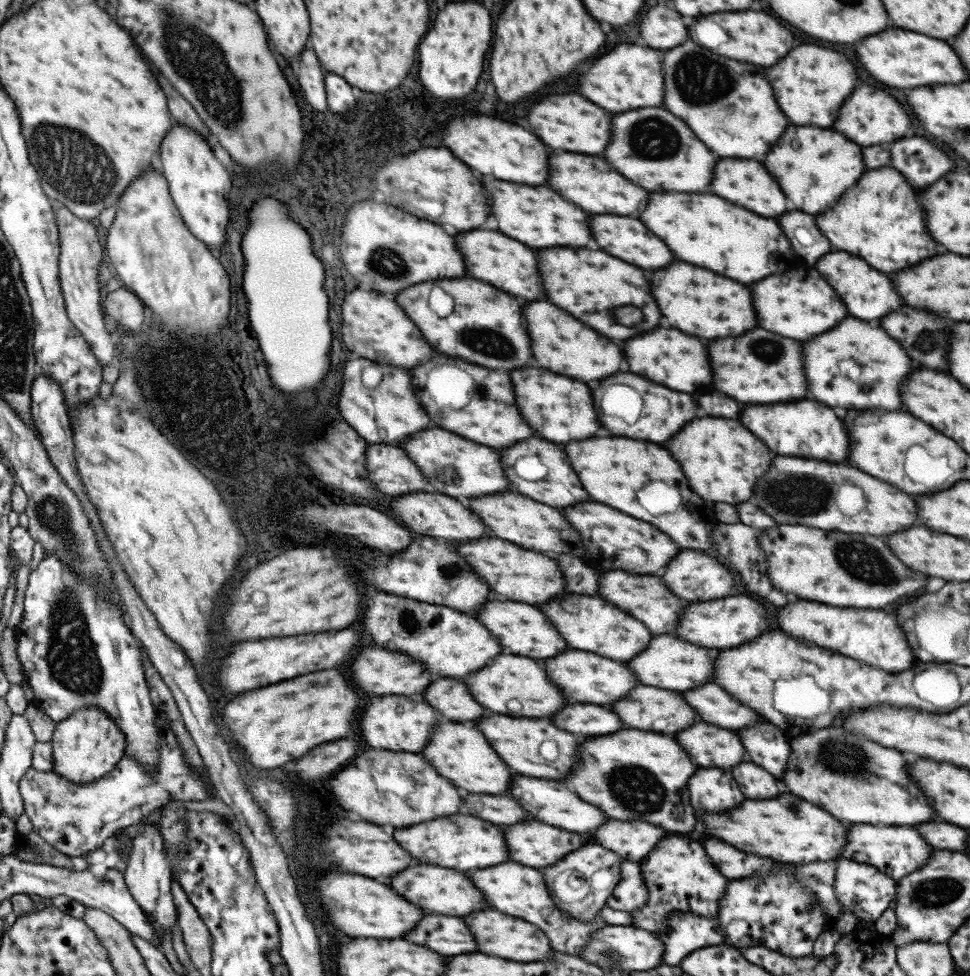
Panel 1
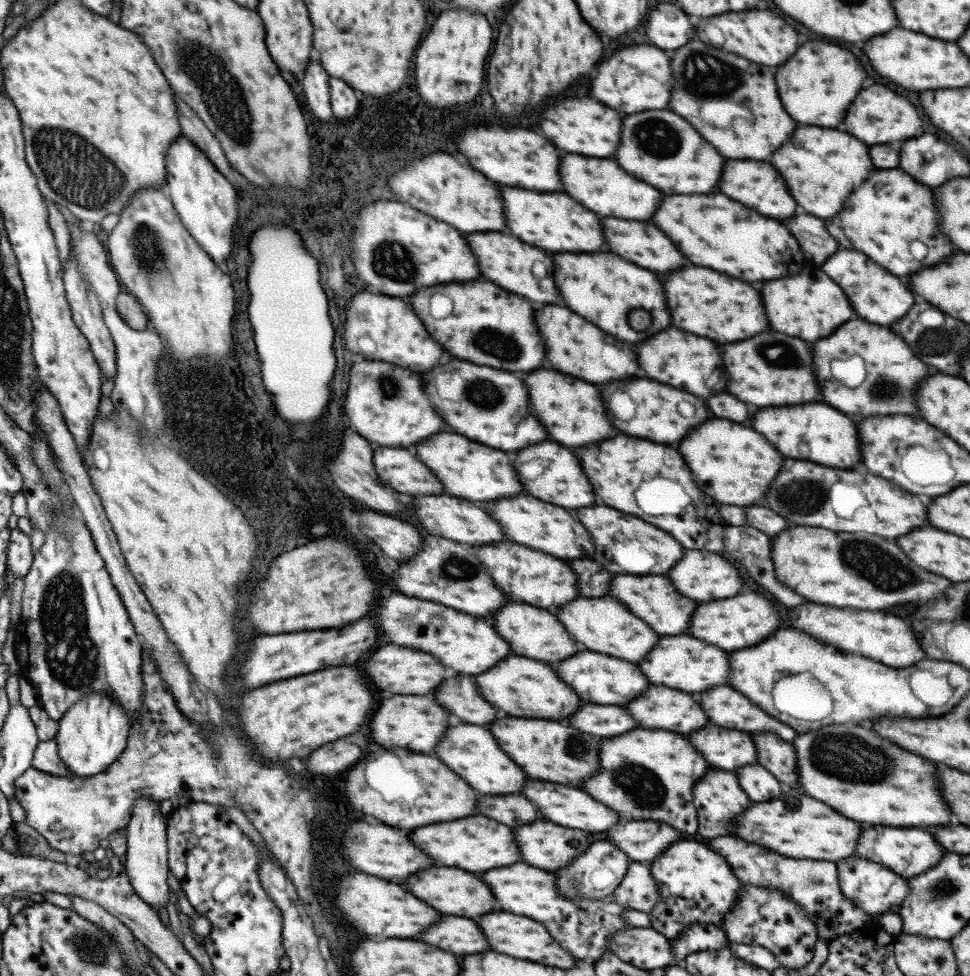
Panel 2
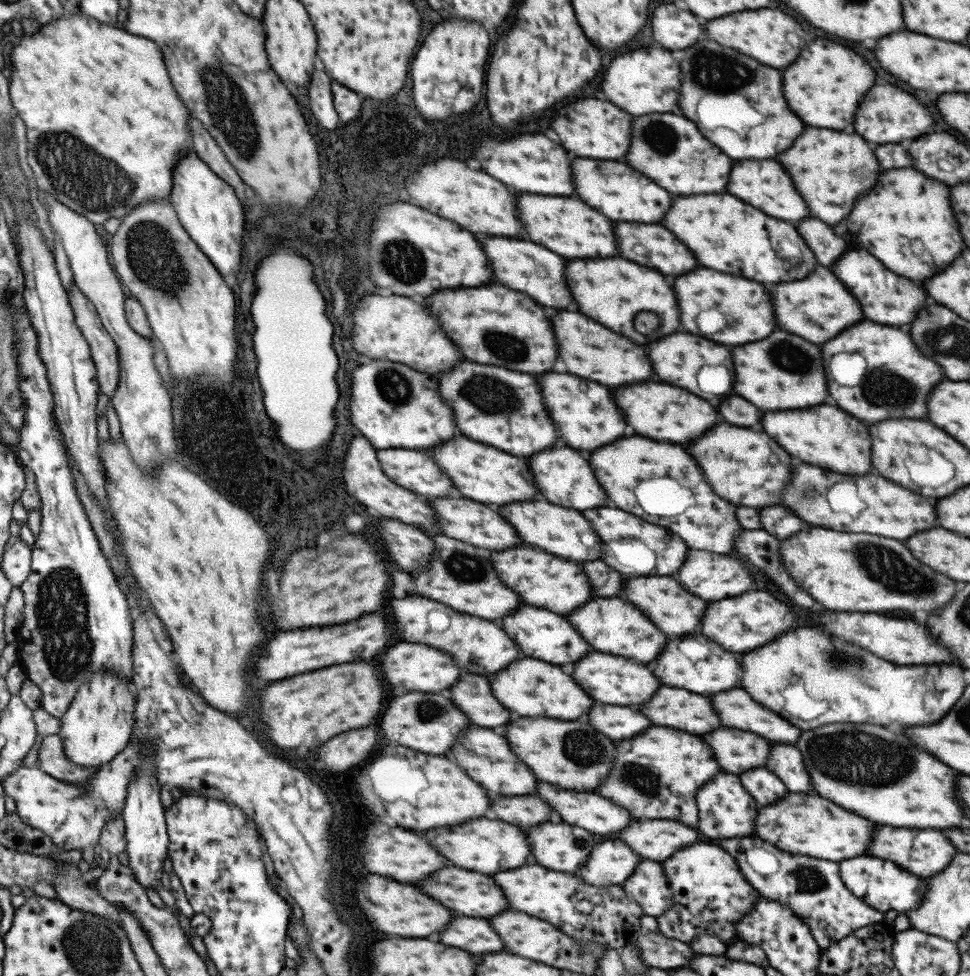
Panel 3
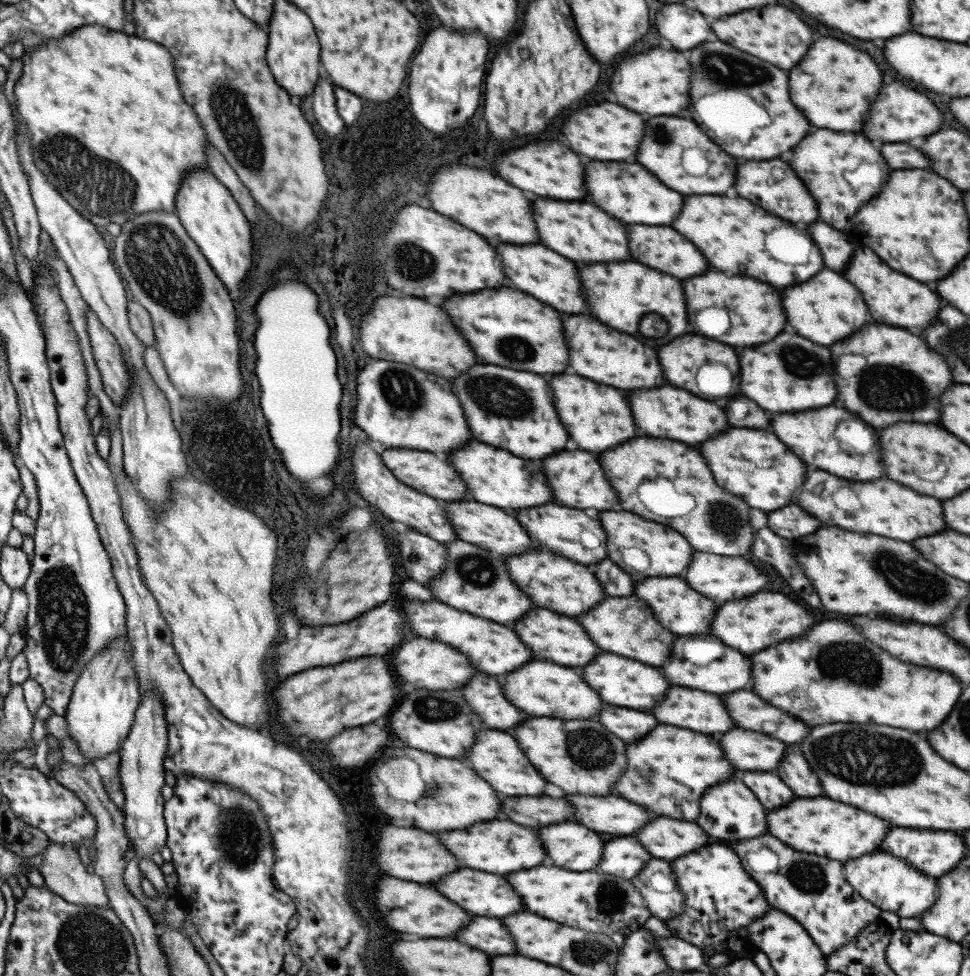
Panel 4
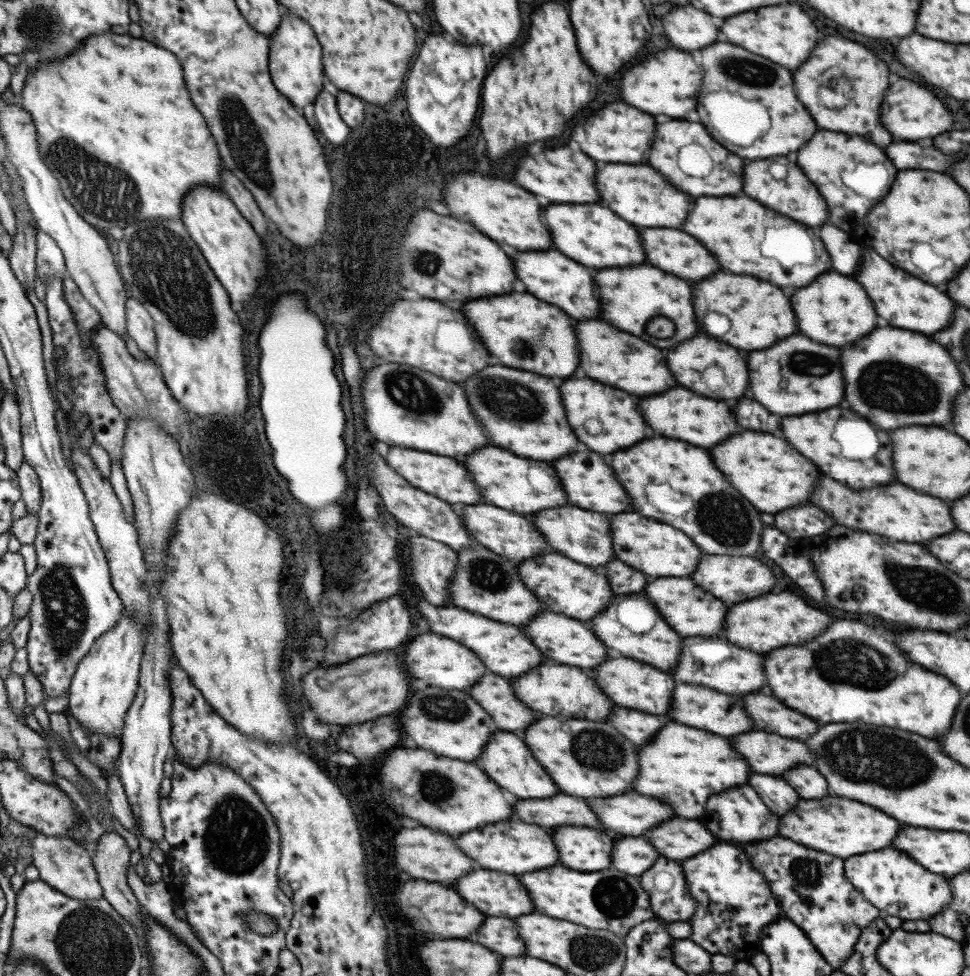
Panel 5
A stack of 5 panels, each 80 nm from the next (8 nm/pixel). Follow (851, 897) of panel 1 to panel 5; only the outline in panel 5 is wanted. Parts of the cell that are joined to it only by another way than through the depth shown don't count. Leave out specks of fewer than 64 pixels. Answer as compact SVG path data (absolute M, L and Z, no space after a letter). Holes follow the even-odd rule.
M891 846L843 859L844 876L859 894L883 914L902 920L924 920L939 912L950 900L948 878L923 869L904 852Z

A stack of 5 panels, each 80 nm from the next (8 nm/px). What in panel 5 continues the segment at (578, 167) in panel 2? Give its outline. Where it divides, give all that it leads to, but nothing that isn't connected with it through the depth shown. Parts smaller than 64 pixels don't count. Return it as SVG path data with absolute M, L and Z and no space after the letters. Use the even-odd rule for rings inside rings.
M603 164L597 166L595 172L595 188L601 196L601 202L615 212L621 220L645 226L645 228L679 228L683 218L687 216L687 210L691 208L691 198L683 192L677 192L671 184L663 180L661 174L657 174L649 166L641 164Z

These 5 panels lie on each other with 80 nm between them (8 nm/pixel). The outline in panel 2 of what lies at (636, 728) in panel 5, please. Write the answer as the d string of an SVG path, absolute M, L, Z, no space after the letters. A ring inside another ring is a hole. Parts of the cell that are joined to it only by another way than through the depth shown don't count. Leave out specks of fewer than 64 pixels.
M595 704L581 706L581 710L577 710L575 714L571 714L571 718L567 718L567 724L585 734L603 738L625 734L637 728L625 710L617 706L595 706Z

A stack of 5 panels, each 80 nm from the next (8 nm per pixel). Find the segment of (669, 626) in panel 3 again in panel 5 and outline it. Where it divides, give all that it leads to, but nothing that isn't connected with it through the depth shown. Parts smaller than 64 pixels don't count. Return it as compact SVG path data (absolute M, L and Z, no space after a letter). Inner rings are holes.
M655 578L645 584L645 596L655 604L657 612L663 616L665 624L669 624L679 636L715 636L721 630L727 606L705 594L695 586L689 578Z

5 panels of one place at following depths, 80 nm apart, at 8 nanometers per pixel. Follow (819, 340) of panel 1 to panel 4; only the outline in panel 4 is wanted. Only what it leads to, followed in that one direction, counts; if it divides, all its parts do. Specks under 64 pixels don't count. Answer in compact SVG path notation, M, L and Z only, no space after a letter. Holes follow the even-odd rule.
M867 324L863 330L851 334L843 342L829 346L833 356L859 354L863 356L863 368L851 378L851 382L835 380L837 402L845 404L861 421L871 426L889 426L896 422L937 422L939 404L937 396L953 384L945 362L927 350L921 338L883 324Z

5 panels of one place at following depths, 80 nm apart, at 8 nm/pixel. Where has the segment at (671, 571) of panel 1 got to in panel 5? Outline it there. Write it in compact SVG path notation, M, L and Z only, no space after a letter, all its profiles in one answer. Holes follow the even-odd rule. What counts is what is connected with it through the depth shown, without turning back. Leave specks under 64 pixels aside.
M701 554L695 572L691 574L691 580L703 588L705 592L713 594L715 598L723 600L723 602L741 602L747 598L755 598L761 596L763 592L769 592L771 586L775 584L775 578L771 574L769 567L761 564L758 559L750 556L707 556Z

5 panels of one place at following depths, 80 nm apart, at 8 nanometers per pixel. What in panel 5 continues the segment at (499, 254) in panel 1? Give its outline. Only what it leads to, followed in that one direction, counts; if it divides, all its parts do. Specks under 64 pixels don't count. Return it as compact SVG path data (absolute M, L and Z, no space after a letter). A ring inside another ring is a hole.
M555 250L517 252L515 256L511 256L511 260L513 260L517 280L537 300L553 304L573 318L597 318L599 316L599 300L595 296L595 286L591 282L591 268L579 266L577 262L569 260L567 256Z

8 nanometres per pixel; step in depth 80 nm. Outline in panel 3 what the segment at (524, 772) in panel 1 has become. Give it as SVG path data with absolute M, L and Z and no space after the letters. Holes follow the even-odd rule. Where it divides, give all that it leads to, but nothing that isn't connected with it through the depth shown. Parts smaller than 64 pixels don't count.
M519 718L505 724L503 736L511 752L531 770L531 774L547 784L565 790L591 792L607 776L615 754L613 740L591 730L585 722L559 722L553 718Z

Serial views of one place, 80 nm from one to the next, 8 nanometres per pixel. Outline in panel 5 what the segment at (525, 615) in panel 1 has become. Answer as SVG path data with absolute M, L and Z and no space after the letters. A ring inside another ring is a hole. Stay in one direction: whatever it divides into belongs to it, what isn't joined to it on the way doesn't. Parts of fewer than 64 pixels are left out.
M541 612L537 618L531 618L527 626L521 628L527 638L531 638L531 644L539 648L543 662L555 660L559 664L569 664L577 668L593 668L605 658L605 648L599 644L599 640L577 620L567 618L563 614L553 614L553 612Z

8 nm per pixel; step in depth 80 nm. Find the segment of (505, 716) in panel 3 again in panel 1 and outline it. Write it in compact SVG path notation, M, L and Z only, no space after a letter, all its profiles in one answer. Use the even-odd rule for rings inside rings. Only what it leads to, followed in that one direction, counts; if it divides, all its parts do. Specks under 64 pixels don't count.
M439 678L431 682L431 686L427 686L421 696L435 712L449 720L475 720L483 714L489 714L467 696L467 690L459 680Z

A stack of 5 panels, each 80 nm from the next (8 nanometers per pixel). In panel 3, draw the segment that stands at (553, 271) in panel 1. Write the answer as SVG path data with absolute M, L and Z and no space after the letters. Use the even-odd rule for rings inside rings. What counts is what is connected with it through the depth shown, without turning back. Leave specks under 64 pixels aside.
M619 256L615 258L569 258L565 266L567 288L577 304L577 312L595 320L597 324L631 338L637 344L645 344L659 336L673 334L677 330L677 306L671 292L671 286L665 284L665 278L659 272L637 266ZM637 312L653 312L659 318L657 332L641 336L633 330L633 316Z

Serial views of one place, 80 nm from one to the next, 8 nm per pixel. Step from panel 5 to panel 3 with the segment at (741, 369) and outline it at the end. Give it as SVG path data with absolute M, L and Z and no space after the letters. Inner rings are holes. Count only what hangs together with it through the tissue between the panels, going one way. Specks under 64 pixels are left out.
M669 334L669 336L663 336L661 340L653 342L647 346L647 358L651 362L651 368L653 368L653 374L671 384L671 386L677 386L677 388L685 388L687 392L695 394L695 396L701 396L701 390L697 388L697 382L695 382L695 376L699 372L701 366L715 366L715 364L723 364L725 362L725 368L731 370L731 360L729 360L729 350L725 350L725 346L719 346L711 340L705 340L701 336L693 336L693 334Z

